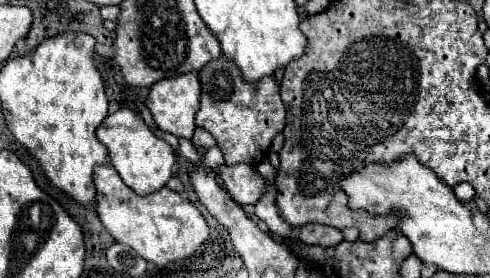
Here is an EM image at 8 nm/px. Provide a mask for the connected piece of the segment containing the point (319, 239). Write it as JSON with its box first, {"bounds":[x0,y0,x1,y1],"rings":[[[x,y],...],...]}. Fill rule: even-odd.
{"bounds":[298,224,344,246],"rings":[[[306,224],[300,228],[298,238],[304,244],[318,244],[318,246],[336,246],[344,240],[342,232],[332,226],[322,226],[322,224]]]}

